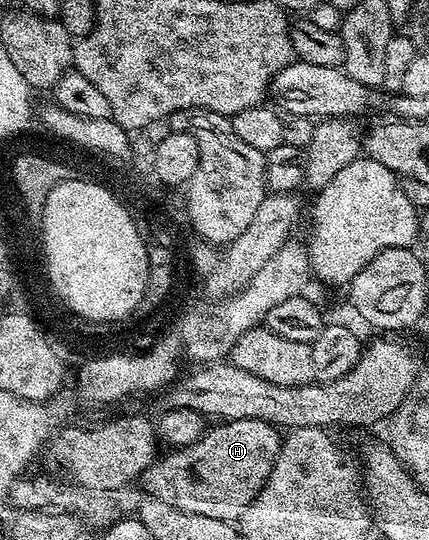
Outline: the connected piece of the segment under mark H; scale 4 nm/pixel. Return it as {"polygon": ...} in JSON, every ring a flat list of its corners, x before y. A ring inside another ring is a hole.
{"polygon":[[255,418,217,422,194,444,166,451,166,456,164,453,154,460,151,466,147,466,147,470,141,472,139,485,141,484,145,496,155,498,159,502,167,502,167,506,175,506,187,514,237,522,240,521,243,510,253,507,257,491,265,485,265,479,271,474,275,458,279,458,282,439,282,433,276,424,268,424]]}

